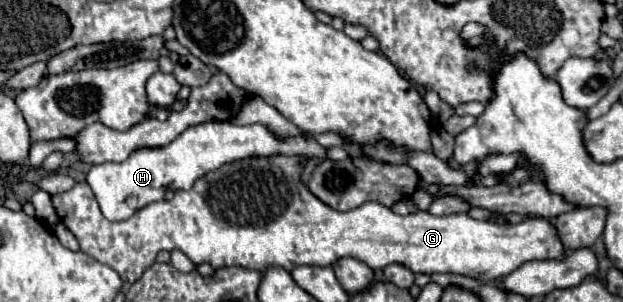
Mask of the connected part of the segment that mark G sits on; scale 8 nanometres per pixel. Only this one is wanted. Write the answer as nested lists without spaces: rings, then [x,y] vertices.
[[[282,155],[270,159],[256,157],[256,159],[242,159],[236,163],[228,163],[200,177],[190,191],[176,191],[172,201],[162,199],[150,203],[138,209],[130,219],[118,223],[112,223],[102,215],[94,199],[94,193],[86,181],[76,183],[76,187],[66,193],[52,195],[52,203],[60,221],[78,239],[80,249],[86,255],[98,259],[100,263],[112,267],[128,283],[138,281],[142,273],[148,267],[152,267],[160,251],[172,251],[172,249],[180,249],[182,253],[186,253],[194,265],[210,263],[216,269],[240,265],[256,271],[264,271],[268,267],[284,267],[286,271],[292,271],[298,265],[328,267],[342,257],[354,257],[366,263],[370,269],[384,269],[390,263],[402,263],[414,273],[426,273],[426,275],[452,273],[452,275],[466,275],[480,281],[502,279],[526,261],[560,259],[566,255],[558,239],[556,227],[540,217],[530,217],[518,225],[494,225],[488,221],[476,221],[466,213],[434,217],[428,211],[418,211],[402,217],[378,203],[364,203],[344,213],[334,211],[318,197],[314,197],[308,191],[308,187],[300,181],[302,169],[304,167],[300,165],[298,157],[282,157]]]

